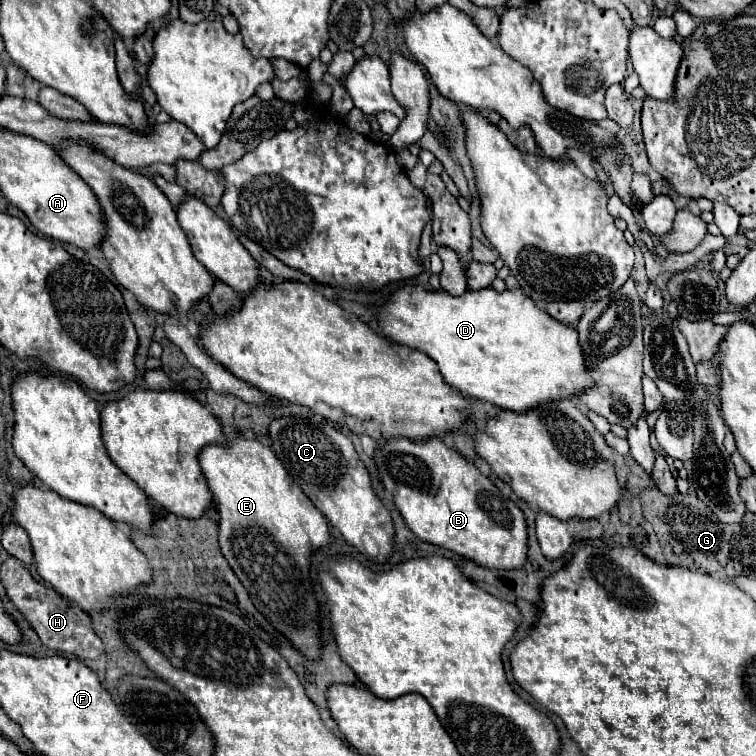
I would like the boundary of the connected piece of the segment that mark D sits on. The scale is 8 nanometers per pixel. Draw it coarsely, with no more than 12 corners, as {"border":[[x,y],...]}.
{"border":[[408,285],[376,317],[448,385],[522,413],[592,387],[522,291]]}

